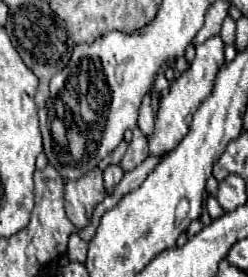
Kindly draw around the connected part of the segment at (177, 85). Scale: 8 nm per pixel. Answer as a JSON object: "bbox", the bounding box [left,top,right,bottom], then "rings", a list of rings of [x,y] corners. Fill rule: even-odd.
{"bbox":[149,36,225,156],"rings":[[[211,36],[203,44],[197,44],[195,46],[197,56],[189,64],[189,70],[183,72],[171,84],[171,90],[159,102],[159,110],[157,110],[157,116],[155,116],[155,132],[149,138],[149,152],[151,154],[161,156],[161,154],[173,150],[181,142],[181,138],[187,134],[193,114],[203,104],[203,100],[207,100],[211,96],[213,84],[215,84],[215,76],[217,76],[221,64],[225,64],[225,60],[223,60],[223,48],[225,48],[225,44],[223,44],[221,36]]]}

